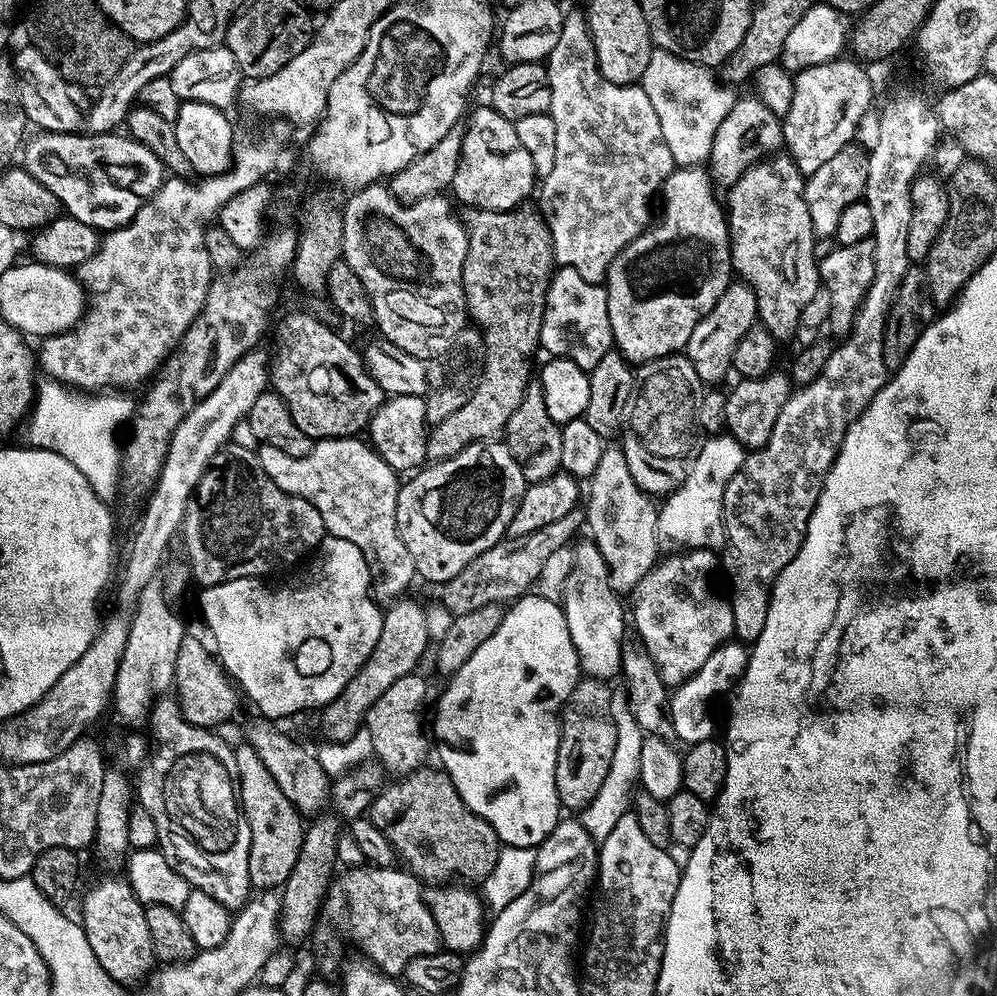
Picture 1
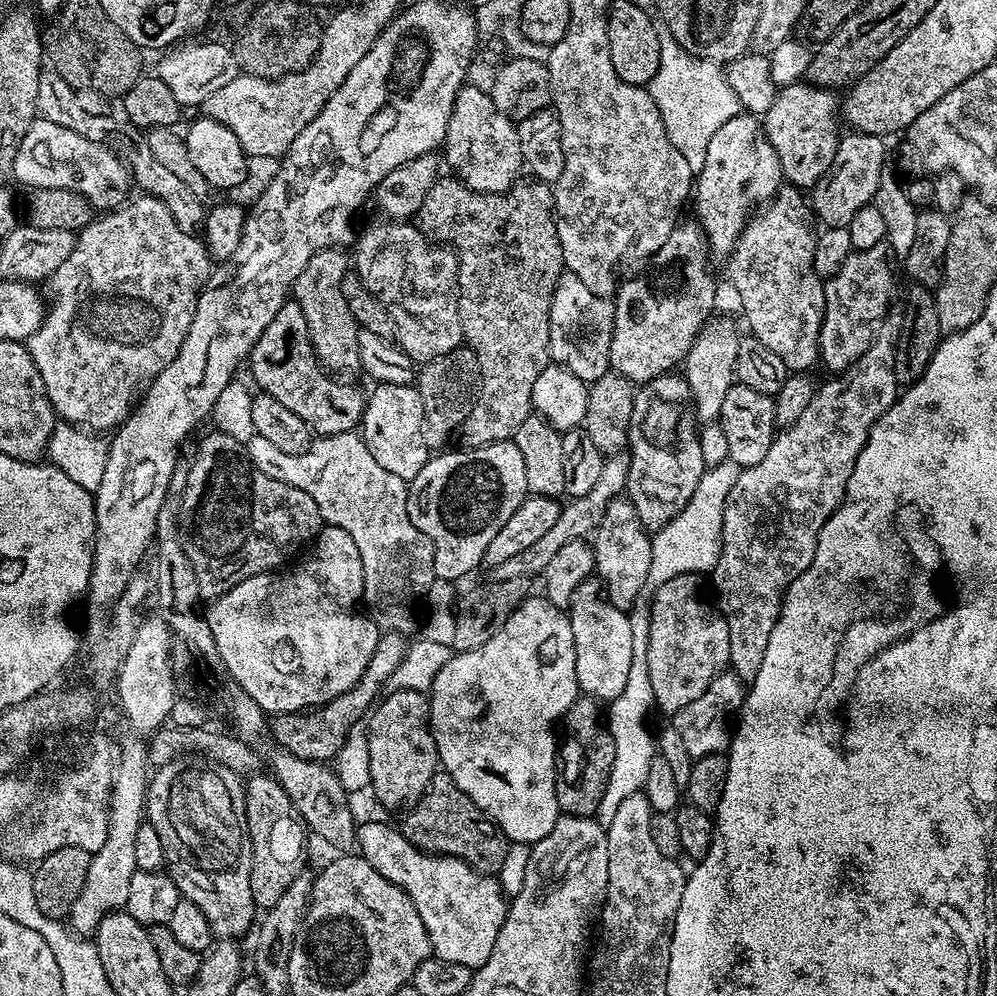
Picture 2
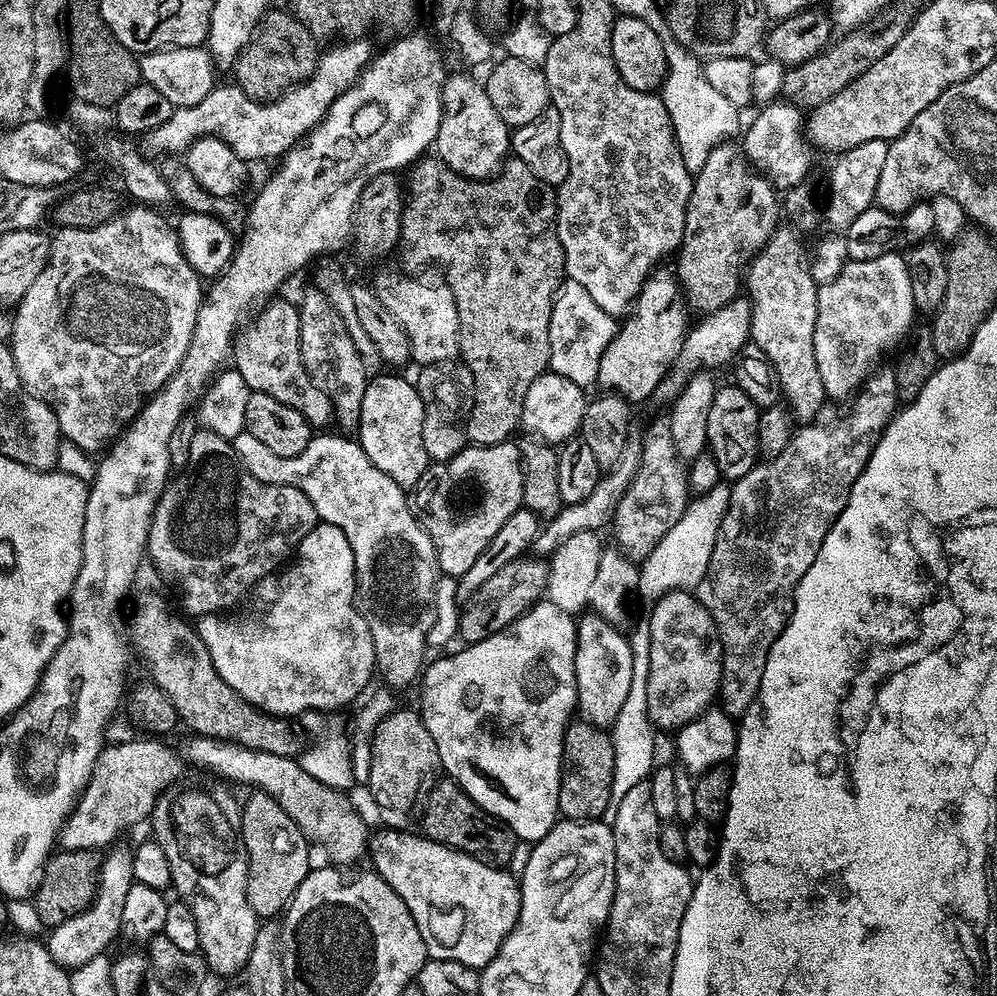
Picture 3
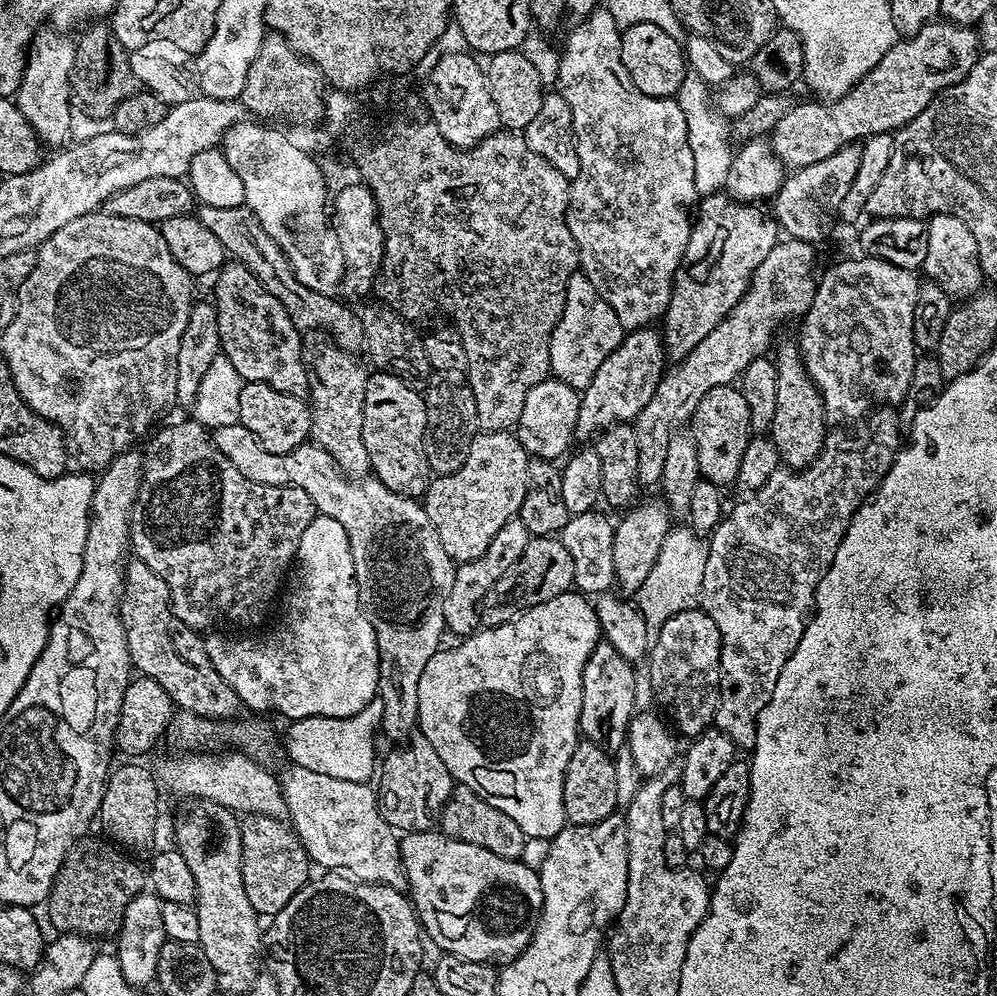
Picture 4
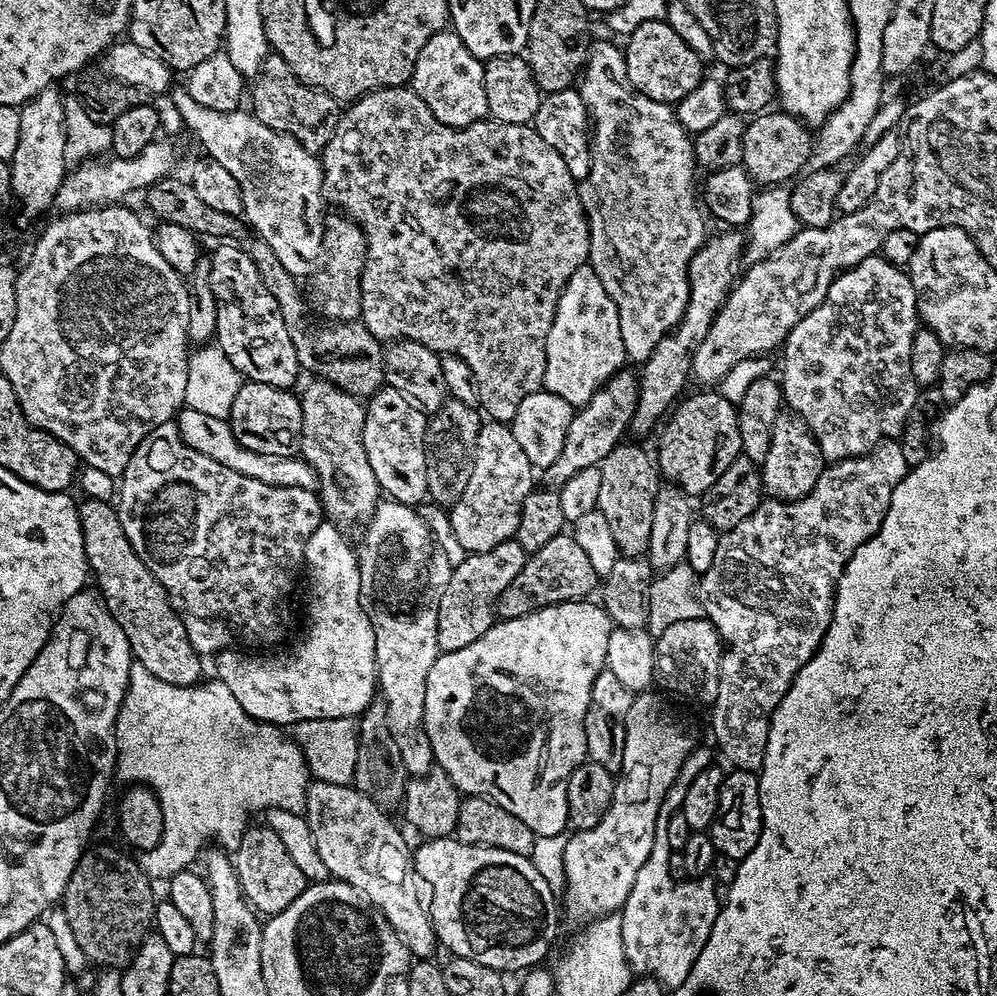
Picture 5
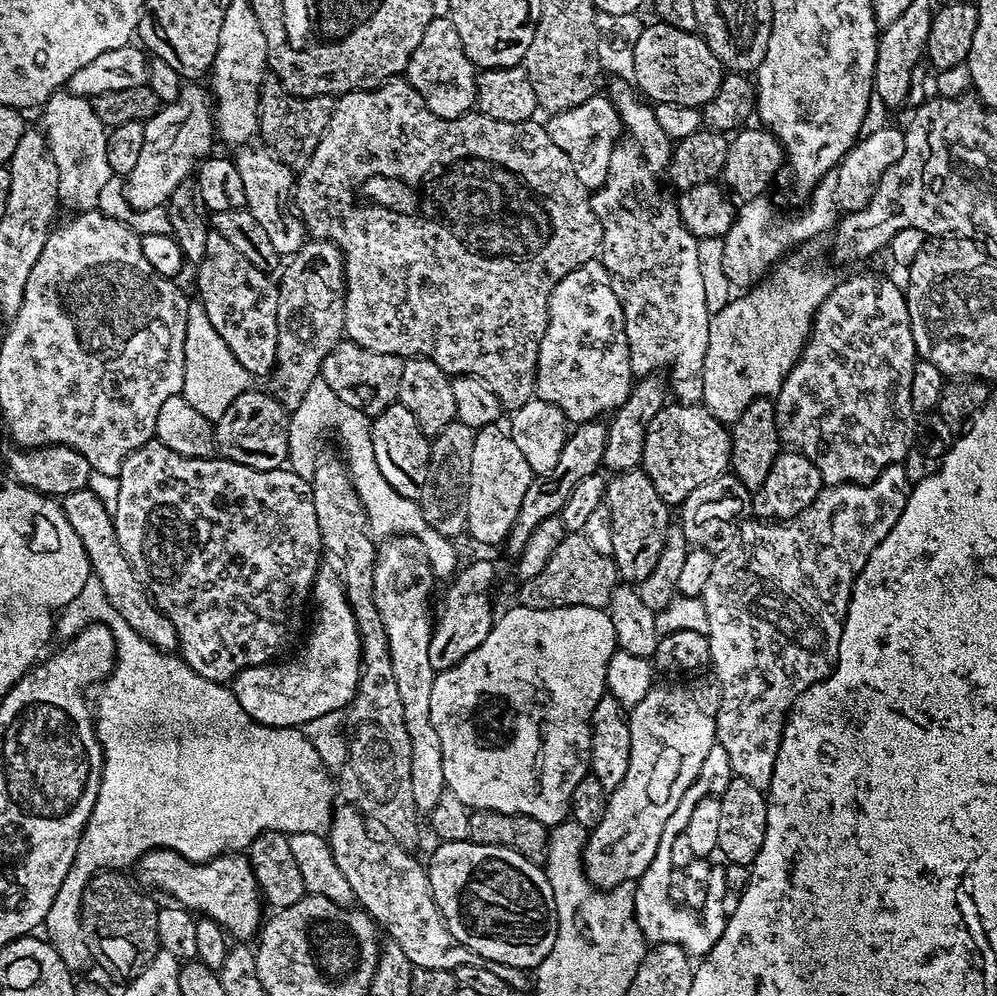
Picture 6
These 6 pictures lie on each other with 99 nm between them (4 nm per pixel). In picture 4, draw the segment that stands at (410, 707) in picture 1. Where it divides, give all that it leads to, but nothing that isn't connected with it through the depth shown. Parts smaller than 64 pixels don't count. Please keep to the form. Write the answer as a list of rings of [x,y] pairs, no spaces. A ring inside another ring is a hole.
[[[419,734],[403,746],[393,748],[396,749],[384,760],[384,769],[378,772],[380,812],[388,825],[401,833],[429,831],[439,821],[440,811],[452,793],[454,781],[450,770],[446,770],[446,762],[438,758],[438,750]]]

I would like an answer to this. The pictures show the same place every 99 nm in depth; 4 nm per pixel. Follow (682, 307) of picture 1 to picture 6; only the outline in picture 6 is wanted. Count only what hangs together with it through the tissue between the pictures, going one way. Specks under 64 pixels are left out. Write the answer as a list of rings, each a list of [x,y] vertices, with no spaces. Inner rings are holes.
[[[587,420],[585,424],[577,424],[568,433],[568,441],[562,446],[562,458],[558,458],[558,466],[541,476],[533,475],[526,495],[522,498],[522,506],[518,510],[518,518],[514,522],[506,539],[507,547],[519,554],[522,546],[526,546],[526,538],[532,531],[551,516],[559,516],[562,506],[566,506],[566,498],[570,498],[570,490],[582,482],[582,478],[595,476],[601,471],[606,450],[607,423],[600,420]]]

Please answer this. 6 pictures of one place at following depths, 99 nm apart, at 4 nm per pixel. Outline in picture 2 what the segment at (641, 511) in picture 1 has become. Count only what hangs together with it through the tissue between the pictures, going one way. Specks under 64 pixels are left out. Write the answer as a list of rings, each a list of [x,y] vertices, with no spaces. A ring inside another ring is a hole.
[[[615,498],[606,506],[602,522],[591,537],[592,556],[596,560],[595,579],[602,585],[602,595],[616,608],[631,609],[636,595],[648,584],[652,536],[640,526],[634,506],[627,498]]]

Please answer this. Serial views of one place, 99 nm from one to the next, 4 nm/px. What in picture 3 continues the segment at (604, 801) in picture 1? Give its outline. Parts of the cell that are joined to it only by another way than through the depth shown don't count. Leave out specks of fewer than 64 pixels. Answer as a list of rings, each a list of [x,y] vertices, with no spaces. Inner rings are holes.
[[[646,630],[631,633],[629,644],[634,658],[633,678],[630,678],[630,694],[626,694],[626,702],[618,712],[618,718],[612,723],[610,735],[614,746],[614,782],[612,783],[612,804],[622,802],[622,798],[638,782],[649,779],[653,771],[652,759],[656,756],[656,740],[652,720],[648,716],[646,706],[646,678],[649,677],[650,666],[650,634]]]

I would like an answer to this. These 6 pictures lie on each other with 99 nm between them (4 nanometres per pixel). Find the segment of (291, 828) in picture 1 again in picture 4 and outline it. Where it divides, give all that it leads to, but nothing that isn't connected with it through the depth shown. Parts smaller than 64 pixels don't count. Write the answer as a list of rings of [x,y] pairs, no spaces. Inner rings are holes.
[[[253,812],[240,820],[242,838],[242,882],[246,886],[246,898],[254,906],[257,917],[271,918],[280,913],[302,890],[310,879],[308,851],[285,821]]]

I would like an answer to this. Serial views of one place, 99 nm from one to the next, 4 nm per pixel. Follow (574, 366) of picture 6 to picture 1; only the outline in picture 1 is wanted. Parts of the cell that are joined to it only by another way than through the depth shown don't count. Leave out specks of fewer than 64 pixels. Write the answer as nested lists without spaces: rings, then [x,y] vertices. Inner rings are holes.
[[[557,267],[546,294],[540,348],[548,351],[552,358],[569,360],[585,370],[590,370],[602,362],[605,354],[613,351],[610,314],[608,313],[608,290],[603,283],[591,284],[578,274],[578,270]]]

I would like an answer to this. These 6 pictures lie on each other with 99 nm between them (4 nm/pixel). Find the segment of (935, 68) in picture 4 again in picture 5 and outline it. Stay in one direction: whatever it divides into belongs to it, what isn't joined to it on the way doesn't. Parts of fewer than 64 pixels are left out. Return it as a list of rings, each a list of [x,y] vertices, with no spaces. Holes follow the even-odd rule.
[[[783,110],[765,111],[755,118],[749,119],[744,125],[744,137],[742,138],[742,158],[740,164],[748,172],[748,176],[760,186],[784,186],[791,176],[799,177],[808,168],[808,159],[814,151],[814,136],[801,120]]]

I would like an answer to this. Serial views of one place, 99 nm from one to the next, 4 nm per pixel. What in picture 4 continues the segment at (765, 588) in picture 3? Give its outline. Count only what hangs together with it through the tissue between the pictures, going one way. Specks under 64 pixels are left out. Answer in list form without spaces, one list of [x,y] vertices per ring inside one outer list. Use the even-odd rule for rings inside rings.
[[[884,406],[879,410],[873,411],[860,426],[861,428],[857,432],[848,432],[852,430],[829,431],[824,437],[824,449],[820,451],[818,458],[811,466],[799,470],[789,470],[780,466],[776,472],[769,475],[768,480],[760,489],[749,491],[744,496],[746,497],[745,500],[738,501],[733,508],[731,505],[727,509],[726,515],[721,519],[720,525],[717,528],[713,528],[710,533],[710,539],[707,541],[708,557],[706,558],[706,574],[702,578],[698,604],[707,616],[714,618],[714,626],[718,626],[718,630],[720,631],[720,701],[716,707],[714,724],[719,731],[725,732],[735,742],[737,749],[750,750],[755,746],[758,714],[762,714],[762,710],[770,702],[770,698],[774,694],[774,686],[778,682],[778,674],[782,670],[782,666],[786,666],[790,654],[796,649],[798,642],[802,638],[802,634],[806,630],[816,602],[816,587],[818,586],[818,582],[826,574],[828,567],[832,565],[834,554],[842,542],[844,531],[848,529],[848,524],[852,520],[853,514],[875,492],[881,478],[888,473],[897,452],[902,447],[902,425],[900,417],[891,407]]]

